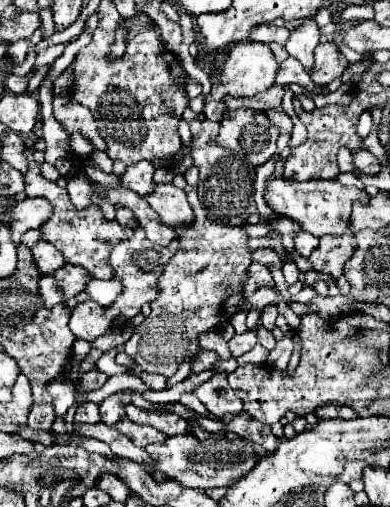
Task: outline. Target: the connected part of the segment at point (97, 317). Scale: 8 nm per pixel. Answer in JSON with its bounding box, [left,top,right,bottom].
[69,229,179,341]

